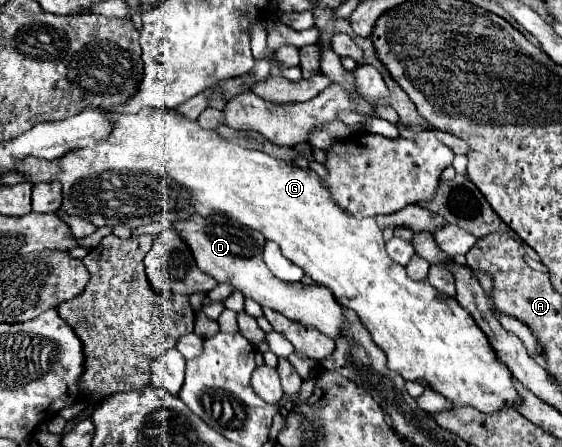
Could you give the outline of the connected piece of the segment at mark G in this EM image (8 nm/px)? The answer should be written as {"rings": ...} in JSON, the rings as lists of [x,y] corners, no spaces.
{"rings":[[[146,110],[146,112],[138,112],[138,114],[122,114],[122,116],[110,116],[110,136],[108,140],[98,142],[94,148],[78,148],[74,152],[66,152],[66,156],[60,156],[58,160],[38,160],[38,158],[26,158],[26,160],[18,160],[16,170],[30,182],[30,184],[38,184],[38,182],[54,182],[58,180],[62,184],[62,210],[70,216],[80,216],[84,220],[88,220],[94,226],[118,226],[118,224],[130,224],[132,228],[136,226],[144,226],[144,224],[152,224],[152,222],[160,222],[160,220],[188,220],[194,214],[200,216],[212,216],[212,214],[222,214],[222,216],[230,216],[232,220],[238,220],[240,224],[254,228],[258,232],[264,234],[266,240],[276,242],[282,248],[282,254],[292,260],[294,264],[298,264],[314,282],[330,288],[338,300],[340,306],[350,308],[358,314],[360,322],[368,328],[372,340],[384,350],[386,358],[388,358],[388,368],[396,370],[398,374],[402,374],[404,380],[428,380],[432,384],[432,390],[444,394],[446,398],[450,398],[454,402],[454,406],[474,406],[484,414],[490,414],[494,410],[500,410],[506,406],[506,400],[516,400],[518,394],[510,382],[510,372],[498,362],[498,358],[494,356],[488,338],[482,334],[482,330],[478,328],[478,324],[474,322],[474,318],[458,304],[456,298],[446,298],[440,296],[440,292],[434,292],[434,286],[428,280],[410,280],[410,276],[406,276],[406,268],[400,264],[394,264],[394,260],[390,260],[386,256],[386,242],[382,236],[382,228],[378,226],[378,222],[370,216],[364,218],[356,218],[354,214],[346,212],[344,208],[338,208],[334,204],[334,200],[330,200],[330,188],[326,188],[324,180],[318,178],[316,172],[308,170],[308,168],[298,168],[294,164],[294,160],[284,162],[280,158],[272,158],[266,152],[258,152],[258,150],[246,150],[226,138],[222,138],[216,130],[206,130],[198,124],[198,120],[190,120],[186,116],[182,116],[176,110]]]}

